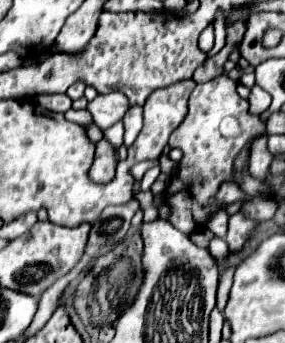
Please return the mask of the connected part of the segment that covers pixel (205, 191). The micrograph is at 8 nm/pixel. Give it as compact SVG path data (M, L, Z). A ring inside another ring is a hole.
M221 74L205 84L197 84L189 98L187 116L169 138L171 148L183 150L179 170L165 194L165 200L171 206L169 222L177 230L191 234L195 228L205 224L209 214L217 210L213 194L221 182L233 180L233 160L237 152L259 134L265 134L265 122L247 112L247 102L237 94L237 80Z

